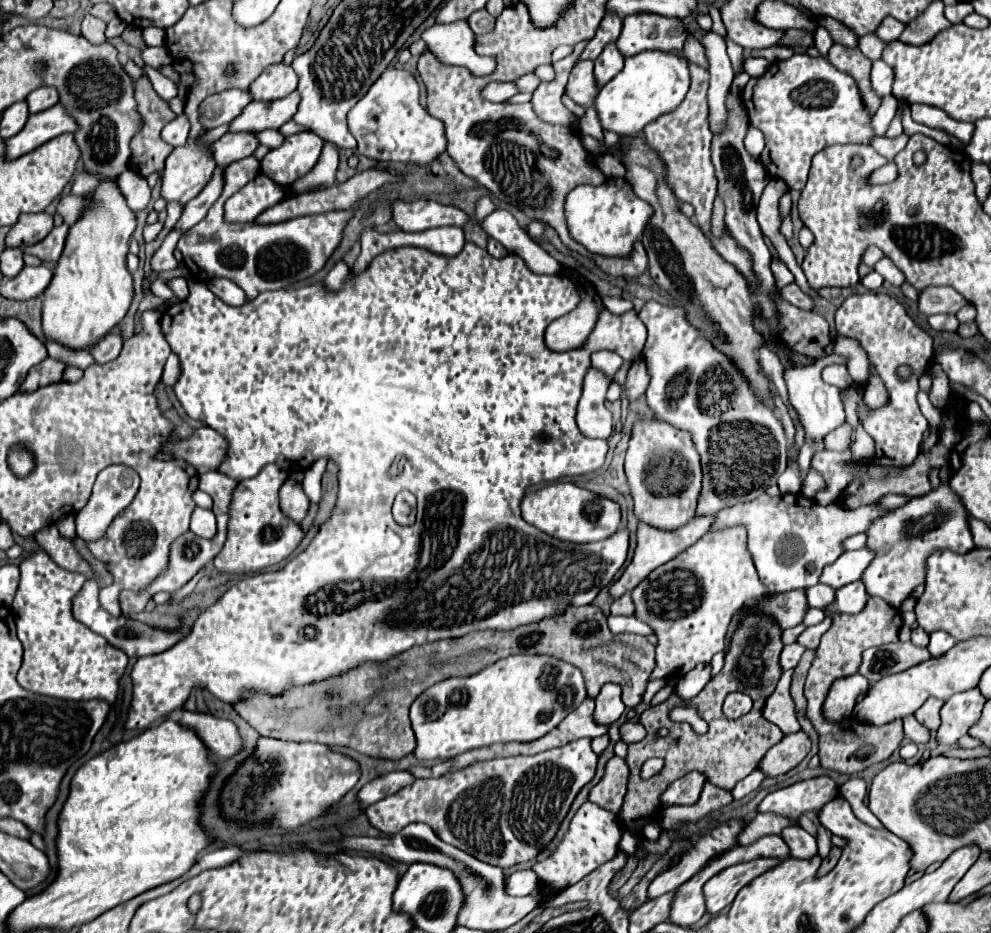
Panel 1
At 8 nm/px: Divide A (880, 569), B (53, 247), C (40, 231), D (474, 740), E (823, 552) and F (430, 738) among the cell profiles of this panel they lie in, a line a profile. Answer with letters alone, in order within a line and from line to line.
A
B
C
D F
E

